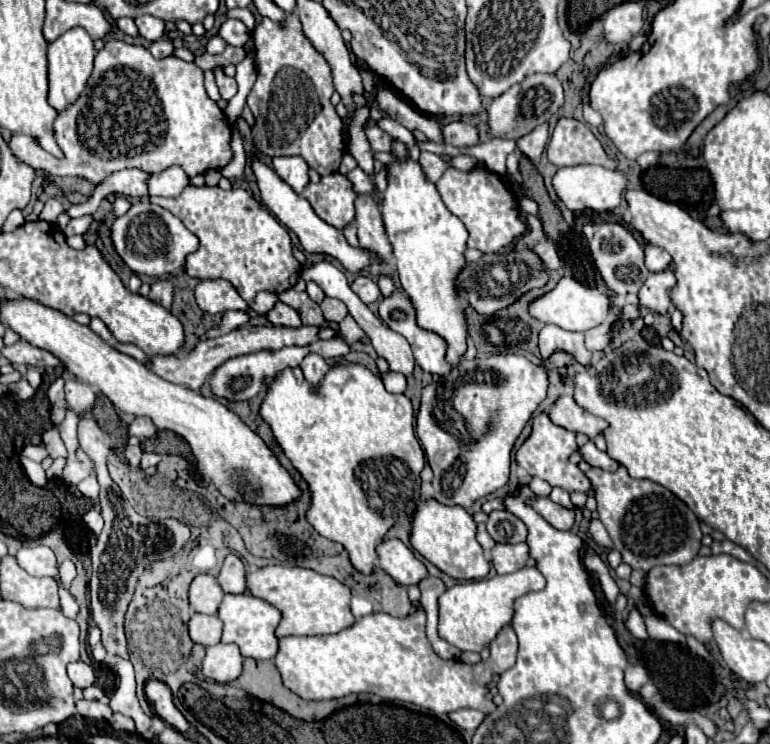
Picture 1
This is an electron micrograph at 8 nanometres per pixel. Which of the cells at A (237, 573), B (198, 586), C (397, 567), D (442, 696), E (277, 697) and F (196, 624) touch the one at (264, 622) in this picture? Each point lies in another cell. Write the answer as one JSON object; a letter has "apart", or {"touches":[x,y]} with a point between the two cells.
{"A":{"touches":[236,593]},"B":{"touches":[220,603]},"C":"apart","D":{"touches":[278,649]},"E":{"touches":[258,659]},"F":{"touches":[222,626]}}

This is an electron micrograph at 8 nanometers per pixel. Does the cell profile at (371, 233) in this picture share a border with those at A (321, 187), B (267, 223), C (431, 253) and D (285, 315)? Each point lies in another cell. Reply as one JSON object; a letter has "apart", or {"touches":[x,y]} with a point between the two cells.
{"A":{"touches":[354,208]},"B":"apart","C":{"touches":[385,232]},"D":"apart"}

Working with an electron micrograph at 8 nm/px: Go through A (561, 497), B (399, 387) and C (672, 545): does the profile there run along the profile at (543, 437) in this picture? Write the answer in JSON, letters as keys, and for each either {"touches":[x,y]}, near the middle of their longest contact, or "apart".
{"A":{"touches":[562,488]},"B":"apart","C":{"touches":[588,479]}}

